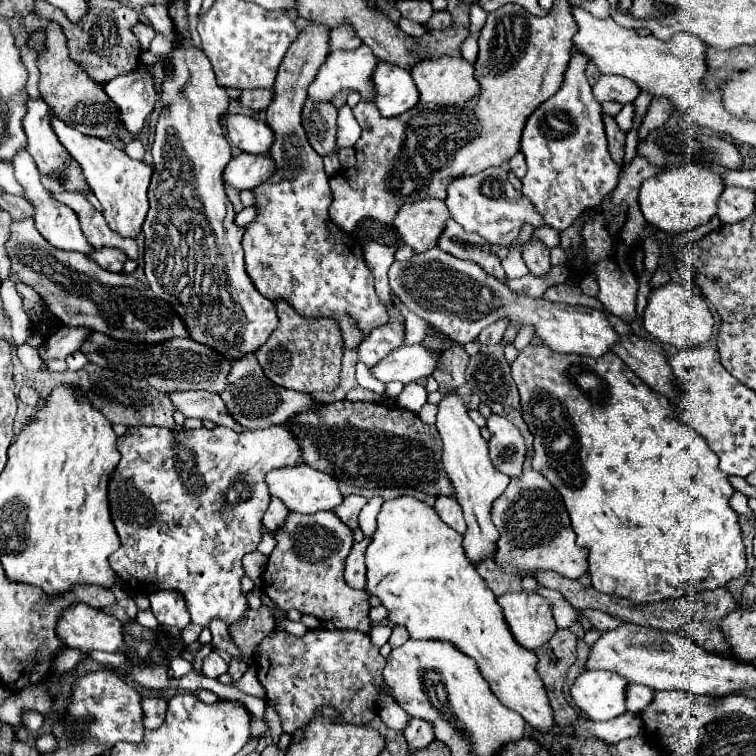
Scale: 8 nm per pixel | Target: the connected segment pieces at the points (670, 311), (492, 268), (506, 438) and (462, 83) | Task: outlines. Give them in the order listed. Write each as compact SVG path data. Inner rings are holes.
M667 282L663 286L657 286L651 290L651 294L647 298L643 326L659 342L671 344L681 350L695 348L695 346L705 344L711 338L713 324L715 324L715 320L713 320L709 306L707 306L707 300L681 284Z
M447 218L445 232L439 236L439 246L443 252L453 254L455 258L461 260L471 260L477 262L483 270L491 272L497 280L505 282L505 272L501 268L501 260L497 254L491 252L491 244L487 240L475 236L475 232L465 232L461 224L457 224L453 218Z
M493 414L487 420L487 428L491 432L489 458L495 470L507 474L509 478L521 476L521 468L523 468L527 450L525 450L525 440L515 428L515 424L503 416Z
M439 56L427 60L427 64L415 64L411 76L419 92L419 102L459 106L479 92L473 66L459 56Z

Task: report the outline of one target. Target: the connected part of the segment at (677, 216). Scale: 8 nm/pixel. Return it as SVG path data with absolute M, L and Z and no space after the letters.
M683 166L677 170L665 170L659 176L647 178L639 190L639 206L649 224L659 230L685 234L701 224L707 224L717 214L717 200L725 184L717 172L703 166Z

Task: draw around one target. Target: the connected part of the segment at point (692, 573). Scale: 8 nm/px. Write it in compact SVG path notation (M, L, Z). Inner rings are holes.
M529 344L523 350L519 350L519 356L511 364L511 376L517 384L519 396L521 396L521 408L523 408L523 420L529 426L529 432L535 436L533 444L533 468L541 472L561 494L565 508L571 518L571 526L577 534L577 544L589 552L589 574L591 574L591 586L605 594L617 594L621 598L629 598L635 604L647 604L647 602L659 602L669 598L679 598L683 594L691 592L703 592L703 590L715 590L725 586L729 580L739 578L745 568L745 546L741 542L741 530L737 524L737 512L729 506L729 498L733 496L735 488L729 482L729 476L719 468L719 458L703 436L695 432L689 424L683 424L679 420L679 414L675 412L675 406L661 396L659 392L651 390L643 380L639 380L619 356L613 352L607 352L601 358L591 356L579 356L579 354L559 354L551 352L551 348L543 344ZM585 378L595 378L597 386L587 388Z

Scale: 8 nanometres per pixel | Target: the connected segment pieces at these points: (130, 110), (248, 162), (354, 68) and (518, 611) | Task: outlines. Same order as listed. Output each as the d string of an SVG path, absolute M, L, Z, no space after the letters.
M139 64L133 72L107 82L105 92L117 104L121 126L129 134L139 136L145 118L153 112L155 106L155 88L151 70Z
M239 154L231 158L223 172L223 182L227 188L235 190L251 190L263 184L275 172L275 164L267 156L253 156L253 154Z
M361 44L359 48L351 50L351 52L343 52L343 50L335 50L329 52L327 60L321 64L315 80L309 84L307 88L307 98L315 100L315 102L333 102L333 98L337 96L337 90L357 90L361 94L363 100L373 100L373 86L371 86L371 76L377 68L377 58L371 52L369 46Z
M509 592L497 598L505 612L505 620L515 636L515 640L527 648L537 650L543 646L557 630L551 604L537 592Z

